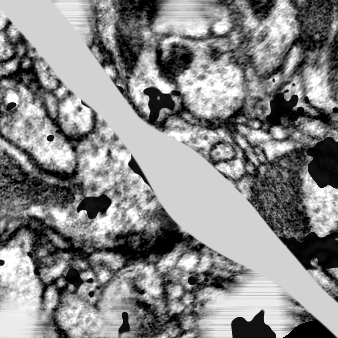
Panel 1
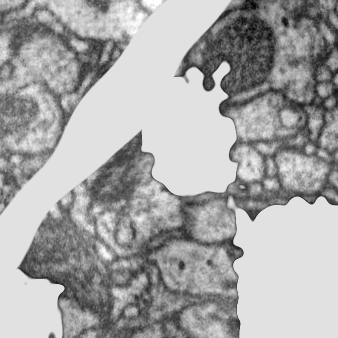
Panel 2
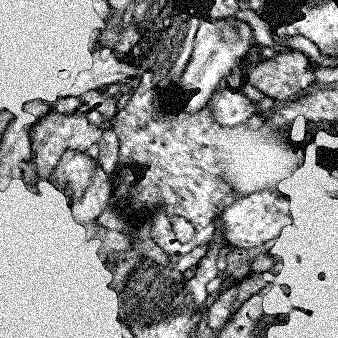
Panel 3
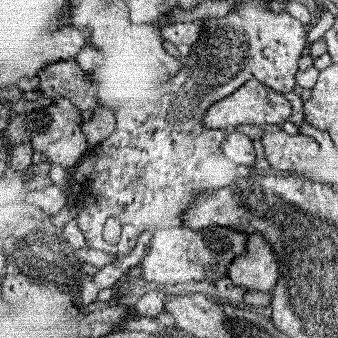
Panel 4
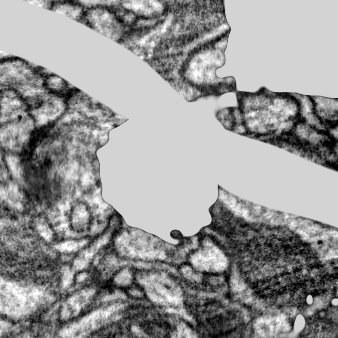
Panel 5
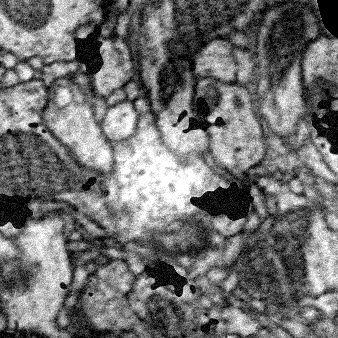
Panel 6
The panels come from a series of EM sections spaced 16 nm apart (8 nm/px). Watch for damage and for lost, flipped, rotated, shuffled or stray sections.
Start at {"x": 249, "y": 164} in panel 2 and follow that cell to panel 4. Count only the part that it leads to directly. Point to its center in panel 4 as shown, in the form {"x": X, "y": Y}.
{"x": 237, "y": 146}

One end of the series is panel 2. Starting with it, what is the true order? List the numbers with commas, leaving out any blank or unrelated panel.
2, 6, 1, 3, 5, 4

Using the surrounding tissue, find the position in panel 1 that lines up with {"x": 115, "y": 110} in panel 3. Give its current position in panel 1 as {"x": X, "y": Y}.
{"x": 68, "y": 251}

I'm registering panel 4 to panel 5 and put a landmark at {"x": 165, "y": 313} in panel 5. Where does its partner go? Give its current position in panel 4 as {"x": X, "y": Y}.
{"x": 197, "y": 337}

